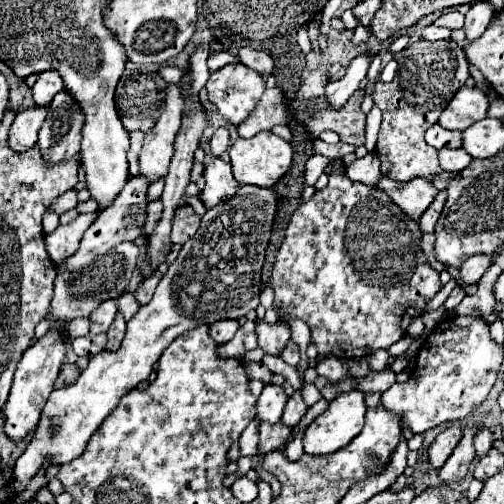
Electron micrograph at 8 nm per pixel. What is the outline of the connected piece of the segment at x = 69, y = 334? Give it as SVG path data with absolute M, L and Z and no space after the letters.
M88 319L70 321L70 325L66 327L66 339L74 339L74 337L82 337L82 335L88 335Z

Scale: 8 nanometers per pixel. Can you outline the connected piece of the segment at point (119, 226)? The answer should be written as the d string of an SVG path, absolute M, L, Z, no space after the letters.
M132 177L124 189L118 193L118 197L112 201L112 205L108 209L104 209L104 213L98 213L98 219L92 223L92 227L86 231L78 253L74 253L72 257L66 259L66 263L58 265L58 269L68 269L68 271L78 271L84 265L92 263L98 255L106 253L108 249L112 249L114 245L122 243L122 241L136 241L142 233L144 227L144 219L146 219L146 189L148 183L144 181L144 177Z

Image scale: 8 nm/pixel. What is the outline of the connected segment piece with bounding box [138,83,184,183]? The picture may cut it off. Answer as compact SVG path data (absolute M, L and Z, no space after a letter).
M170 85L166 91L164 113L154 129L146 133L142 151L138 155L140 175L144 175L148 183L154 183L168 175L168 165L174 155L174 139L182 125L182 107L184 97L180 85Z

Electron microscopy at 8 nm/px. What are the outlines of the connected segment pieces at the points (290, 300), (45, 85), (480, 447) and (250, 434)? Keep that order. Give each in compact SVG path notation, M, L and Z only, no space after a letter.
M336 161L332 165L332 173L330 173L330 181L324 189L316 191L314 197L306 203L302 203L294 215L290 217L290 223L286 227L286 235L284 235L284 241L278 249L278 255L276 255L276 263L274 263L274 271L272 271L272 277L270 277L270 283L276 291L276 299L274 299L274 309L276 311L284 311L286 315L294 315L302 321L306 321L310 325L310 331L312 331L312 341L314 345L318 345L318 353L320 355L334 355L338 359L360 359L360 357L366 357L372 353L372 349L388 349L392 343L400 341L404 335L406 335L406 329L408 325L420 317L424 313L424 307L426 303L442 289L442 283L440 283L440 277L438 277L438 271L434 271L426 257L422 261L422 249L420 249L420 241L422 241L422 231L420 231L420 225L418 221L410 221L410 217L378 187L368 187L368 185L362 185L362 183L354 183L348 179L346 171L344 171L344 165L342 161Z
M46 71L38 75L36 85L32 87L32 97L36 105L50 105L52 97L64 87L62 77L56 71Z
M480 429L480 431L476 431L476 437L474 437L476 453L478 453L478 455L488 453L490 447L492 447L492 441L494 441L494 435L492 435L488 429Z
M254 419L246 427L246 431L242 433L242 437L240 437L240 455L256 457L258 454L260 424L260 421Z

